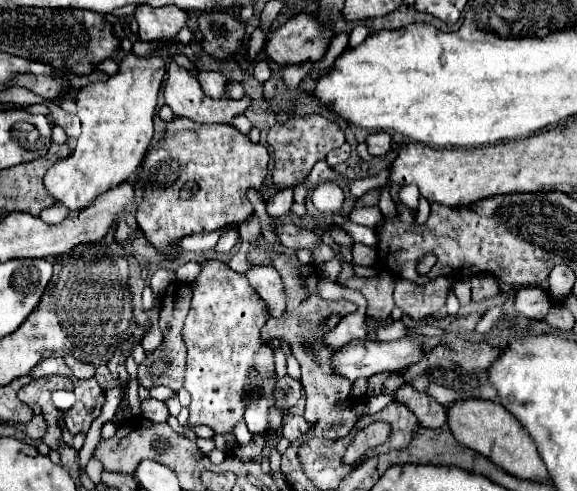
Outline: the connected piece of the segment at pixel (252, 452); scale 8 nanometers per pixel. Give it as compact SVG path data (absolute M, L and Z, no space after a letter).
M256 435L256 443L252 443L252 445L248 445L248 447L236 447L232 453L236 455L236 457L240 457L242 461L254 461L260 453L262 453L262 447L266 445L266 439L264 439L264 435Z

